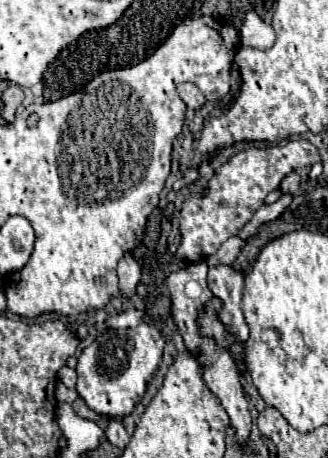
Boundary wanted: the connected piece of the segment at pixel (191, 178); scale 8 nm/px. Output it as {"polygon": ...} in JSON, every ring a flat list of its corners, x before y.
{"polygon":[[190,167,190,169,180,177,180,179,176,179,176,181,174,181,172,191,174,191,174,193,178,193,182,187,188,187,188,185,190,185,190,183,194,183,196,179,198,179,198,169,196,169,196,167]]}

